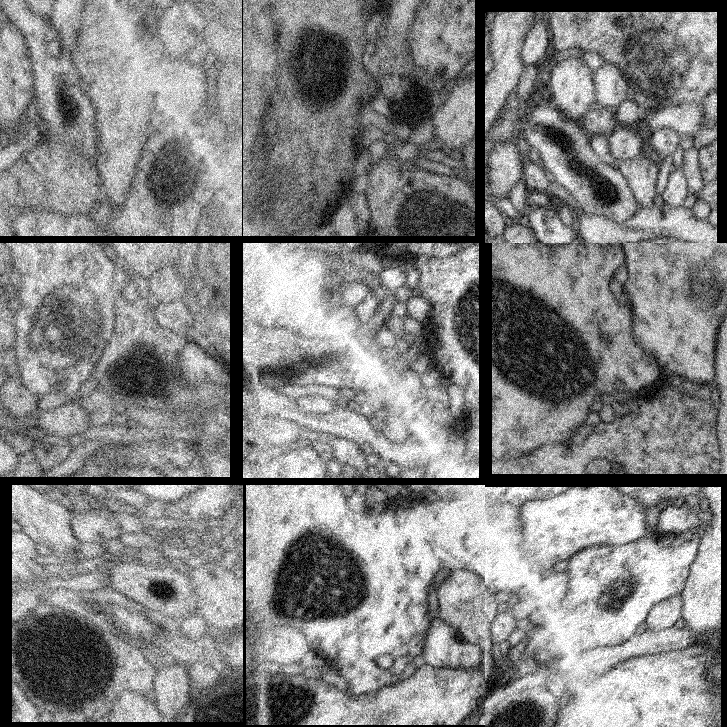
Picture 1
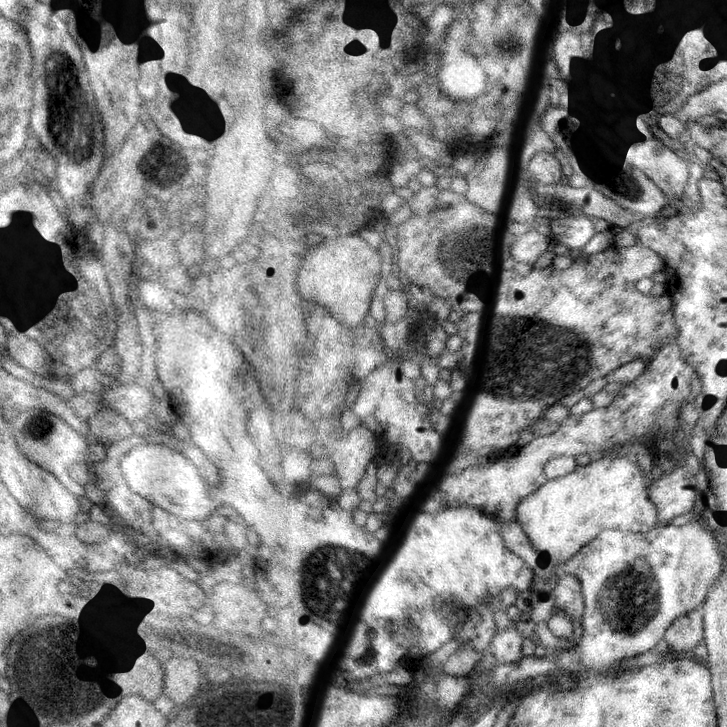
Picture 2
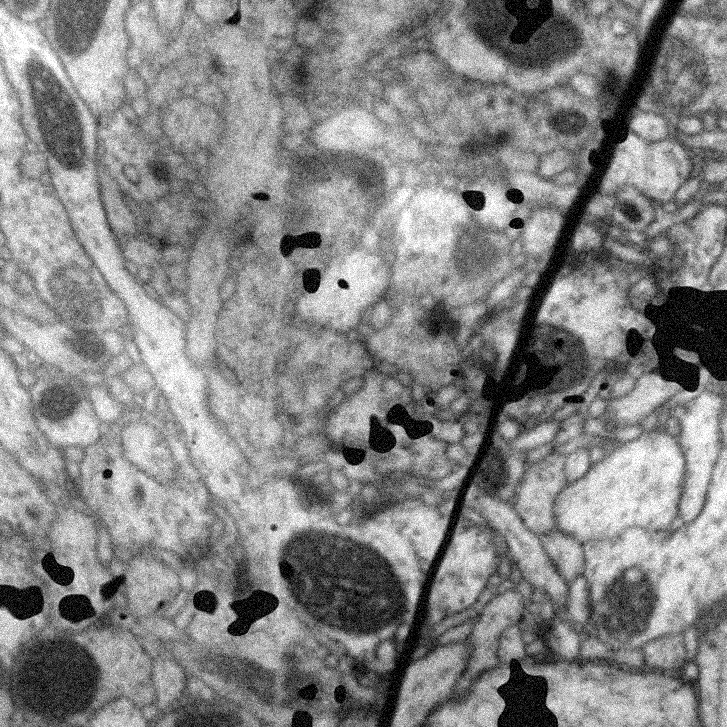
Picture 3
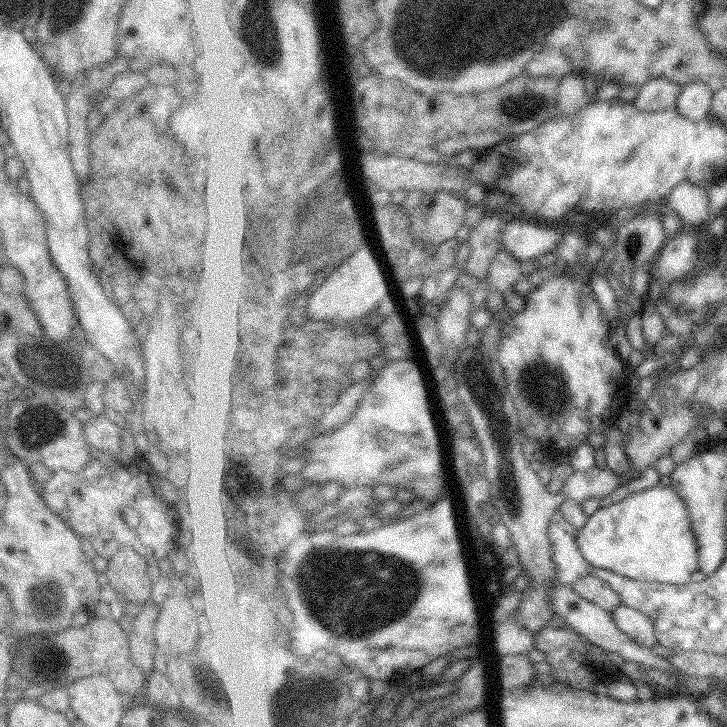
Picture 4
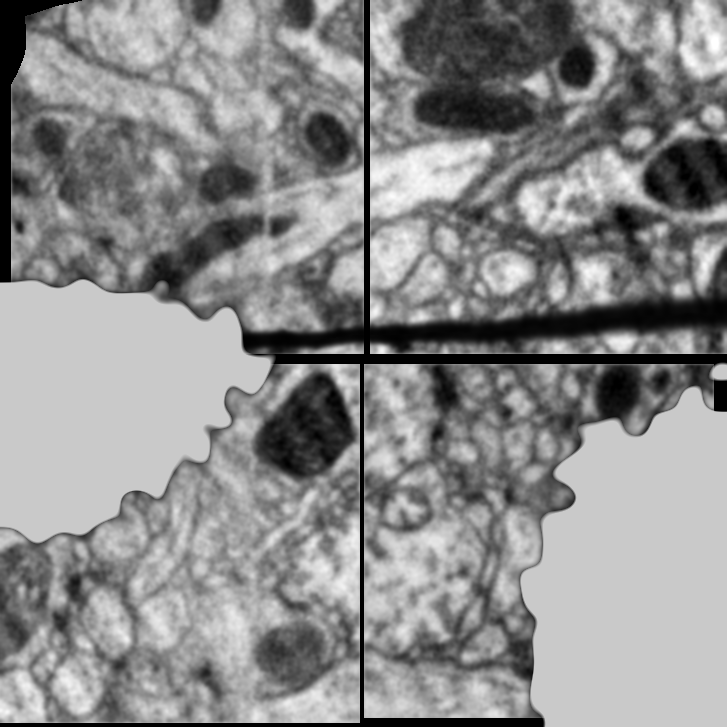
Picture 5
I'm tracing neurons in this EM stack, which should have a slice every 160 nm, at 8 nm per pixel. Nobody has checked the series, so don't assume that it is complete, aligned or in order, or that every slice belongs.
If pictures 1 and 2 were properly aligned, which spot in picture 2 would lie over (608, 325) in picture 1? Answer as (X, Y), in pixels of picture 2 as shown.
(619, 323)

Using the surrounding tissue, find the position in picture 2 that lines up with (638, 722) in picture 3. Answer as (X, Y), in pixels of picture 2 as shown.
(653, 705)

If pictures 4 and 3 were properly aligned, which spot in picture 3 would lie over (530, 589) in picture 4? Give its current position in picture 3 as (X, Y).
(522, 564)

